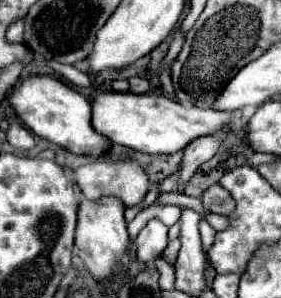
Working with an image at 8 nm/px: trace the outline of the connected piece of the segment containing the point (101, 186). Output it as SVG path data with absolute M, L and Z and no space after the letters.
M95 159L93 163L87 163L87 165L79 167L79 169L75 169L73 175L75 175L75 183L81 189L85 199L97 201L101 197L117 197L127 207L141 205L145 193L149 191L149 185L151 185L145 171L137 165L137 161L129 161L129 159L119 161L119 163L111 163L107 159Z

